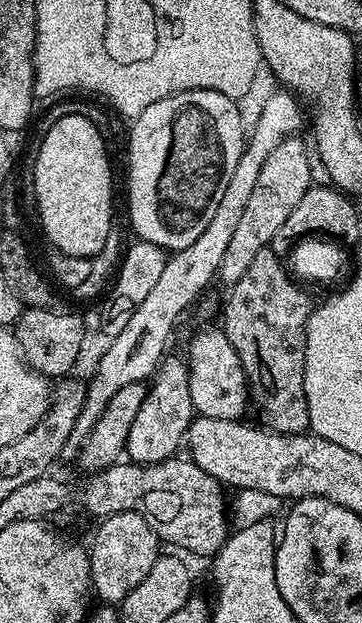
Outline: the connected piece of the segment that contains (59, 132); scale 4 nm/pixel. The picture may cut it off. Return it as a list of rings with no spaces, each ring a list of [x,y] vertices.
[[[69,115],[68,117],[60,117],[60,121],[56,121],[56,125],[52,125],[52,129],[48,129],[48,133],[36,147],[38,156],[34,162],[34,192],[38,202],[37,222],[42,222],[42,231],[46,234],[47,241],[54,246],[53,250],[55,252],[71,255],[83,261],[92,260],[104,249],[105,238],[108,237],[110,226],[116,219],[114,217],[114,175],[110,172],[110,155],[106,152],[106,143],[102,140],[102,134],[100,128],[87,115]]]

